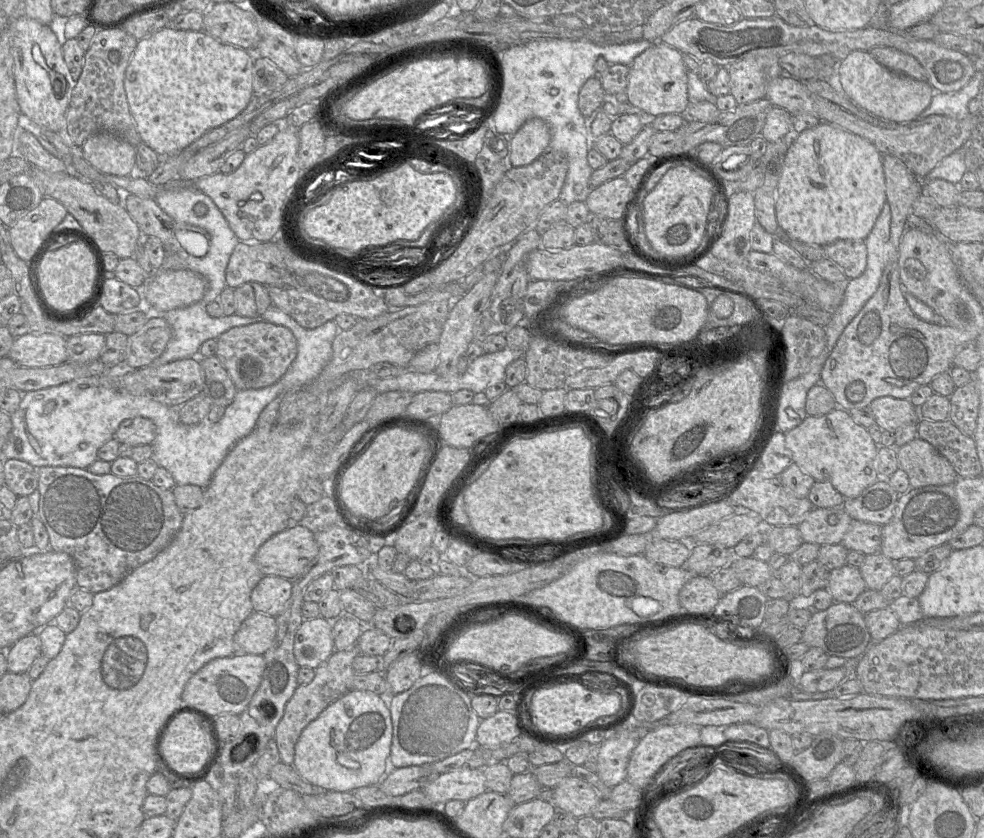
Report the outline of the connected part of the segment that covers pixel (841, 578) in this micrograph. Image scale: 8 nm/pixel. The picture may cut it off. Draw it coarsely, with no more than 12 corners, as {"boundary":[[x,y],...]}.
{"boundary":[[860,569],[830,571],[825,588],[834,602],[851,604],[867,589]]}

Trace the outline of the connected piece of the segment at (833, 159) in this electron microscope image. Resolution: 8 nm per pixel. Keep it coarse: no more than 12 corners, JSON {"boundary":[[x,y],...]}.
{"boundary":[[835,124],[792,135],[779,228],[865,240],[887,202],[883,156]]}

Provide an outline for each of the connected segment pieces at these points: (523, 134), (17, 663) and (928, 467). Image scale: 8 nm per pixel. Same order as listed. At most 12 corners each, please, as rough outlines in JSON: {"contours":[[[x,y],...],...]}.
{"contours":[[[528,119],[511,138],[508,166],[538,158],[550,143],[548,124]],[[38,634],[7,650],[7,671],[25,673],[41,653]],[[921,438],[898,447],[910,489],[950,485],[950,462]]]}

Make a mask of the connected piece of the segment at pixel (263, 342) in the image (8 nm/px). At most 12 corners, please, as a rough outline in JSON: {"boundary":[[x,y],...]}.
{"boundary":[[233,327],[216,357],[237,390],[277,382],[297,355],[286,327]]}

